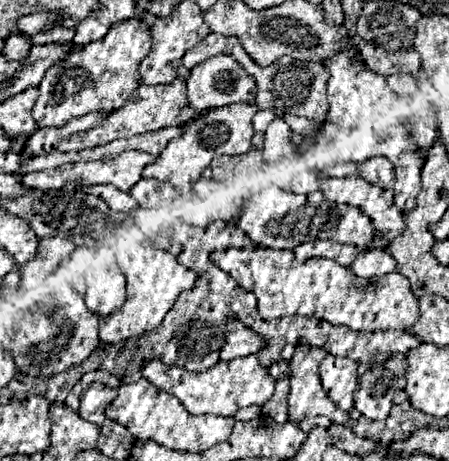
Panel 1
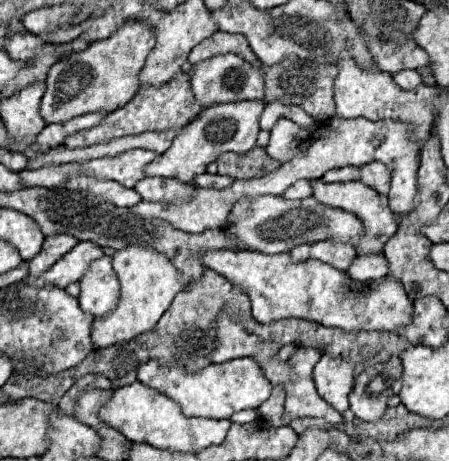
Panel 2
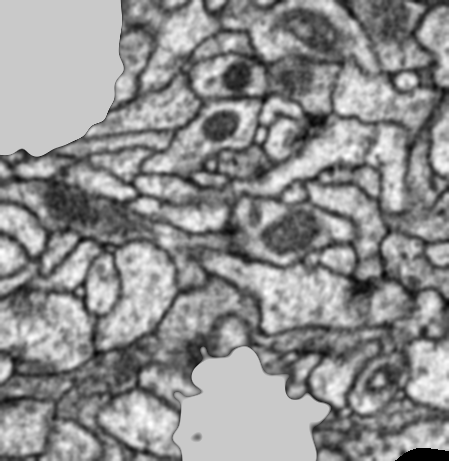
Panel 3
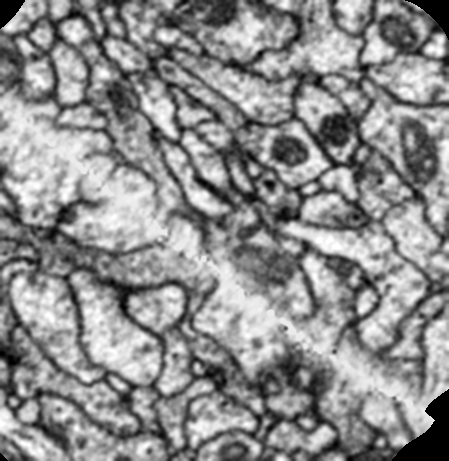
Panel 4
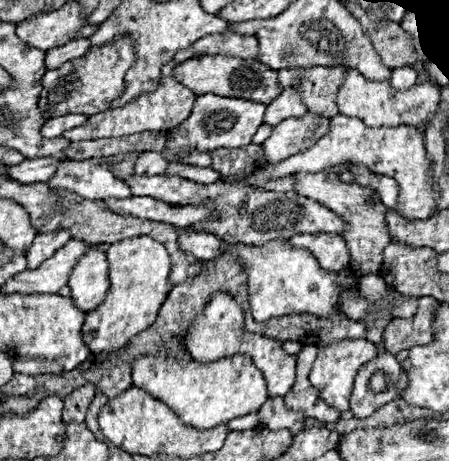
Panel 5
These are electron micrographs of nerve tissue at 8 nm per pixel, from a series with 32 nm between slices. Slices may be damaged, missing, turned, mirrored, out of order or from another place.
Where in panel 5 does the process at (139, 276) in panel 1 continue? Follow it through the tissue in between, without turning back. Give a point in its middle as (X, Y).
(139, 265)

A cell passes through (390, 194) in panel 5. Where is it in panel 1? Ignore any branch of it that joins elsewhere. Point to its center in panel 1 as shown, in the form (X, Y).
(379, 171)

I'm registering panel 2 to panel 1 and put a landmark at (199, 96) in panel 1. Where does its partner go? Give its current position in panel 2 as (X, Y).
(205, 93)

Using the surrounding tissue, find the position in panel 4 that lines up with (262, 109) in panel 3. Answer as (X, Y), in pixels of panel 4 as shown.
(328, 170)

